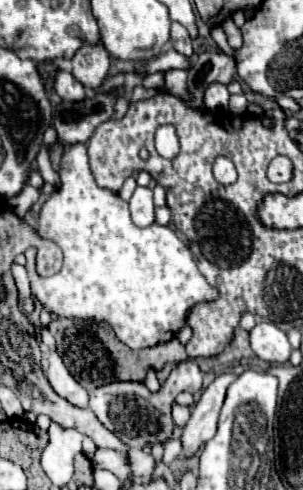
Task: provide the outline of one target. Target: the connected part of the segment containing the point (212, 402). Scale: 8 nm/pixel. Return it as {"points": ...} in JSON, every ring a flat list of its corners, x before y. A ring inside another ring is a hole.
{"points":[[220,374,200,396,200,400,192,408,192,416,182,432,184,456,192,456,198,448,202,448,214,434,220,408,226,398,228,386,234,382,236,374]]}

